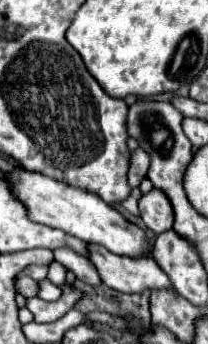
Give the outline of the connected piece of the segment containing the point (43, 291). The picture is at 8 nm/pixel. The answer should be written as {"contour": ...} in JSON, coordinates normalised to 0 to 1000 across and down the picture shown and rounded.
{"contour":[[[212,811],[212,817],[183,817],[183,863],[192,869],[212,869],[212,875],[269,875],[298,852],[288,852],[288,840],[279,834],[260,834],[231,811]]]}

